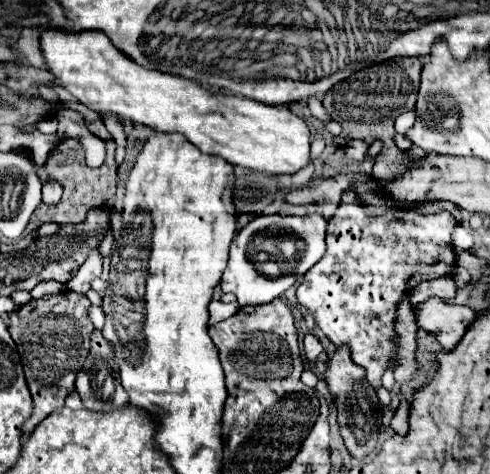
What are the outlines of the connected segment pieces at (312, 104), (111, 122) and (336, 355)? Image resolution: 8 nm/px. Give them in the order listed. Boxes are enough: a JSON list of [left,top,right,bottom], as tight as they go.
[[307,96,331,122],[103,115,127,147],[325,346,381,458]]

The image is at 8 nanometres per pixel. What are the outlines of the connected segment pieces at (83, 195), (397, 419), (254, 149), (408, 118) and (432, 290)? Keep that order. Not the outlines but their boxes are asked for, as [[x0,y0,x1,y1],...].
[[22,138,117,237],[391,400,409,436],[41,30,309,174],[395,112,415,134],[409,276,457,306]]

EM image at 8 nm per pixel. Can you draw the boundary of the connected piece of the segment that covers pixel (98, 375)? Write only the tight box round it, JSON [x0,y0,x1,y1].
[75,330,129,412]

